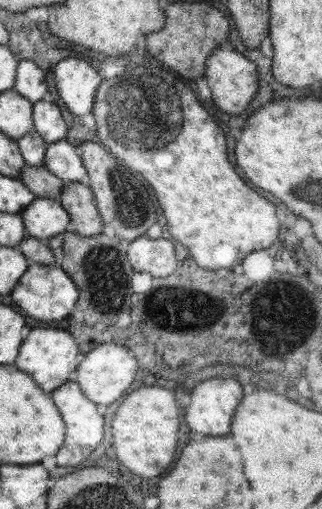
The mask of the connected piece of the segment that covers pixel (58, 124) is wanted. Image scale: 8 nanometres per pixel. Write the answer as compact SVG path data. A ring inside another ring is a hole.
M40 99L32 103L31 115L33 130L46 144L65 138L66 124L56 104Z

